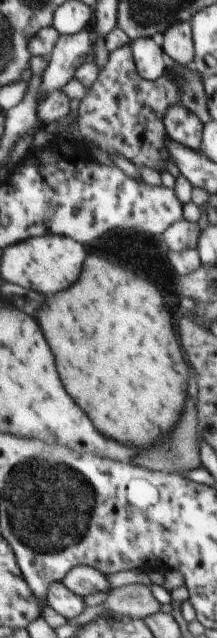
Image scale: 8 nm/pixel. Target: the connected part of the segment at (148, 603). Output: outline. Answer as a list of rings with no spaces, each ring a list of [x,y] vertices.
[[[132,583],[110,590],[100,606],[114,614],[133,619],[145,619],[162,608],[152,595],[150,587],[142,583]]]

